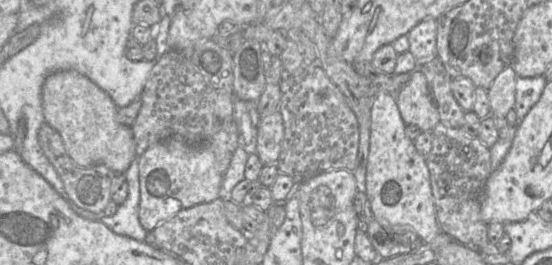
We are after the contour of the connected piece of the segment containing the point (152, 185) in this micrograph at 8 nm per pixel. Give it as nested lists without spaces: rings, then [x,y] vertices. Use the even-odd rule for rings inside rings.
[[[170,137],[153,144],[138,159],[139,221],[148,232],[183,209],[220,197],[224,174],[219,172],[215,154],[209,147]]]

